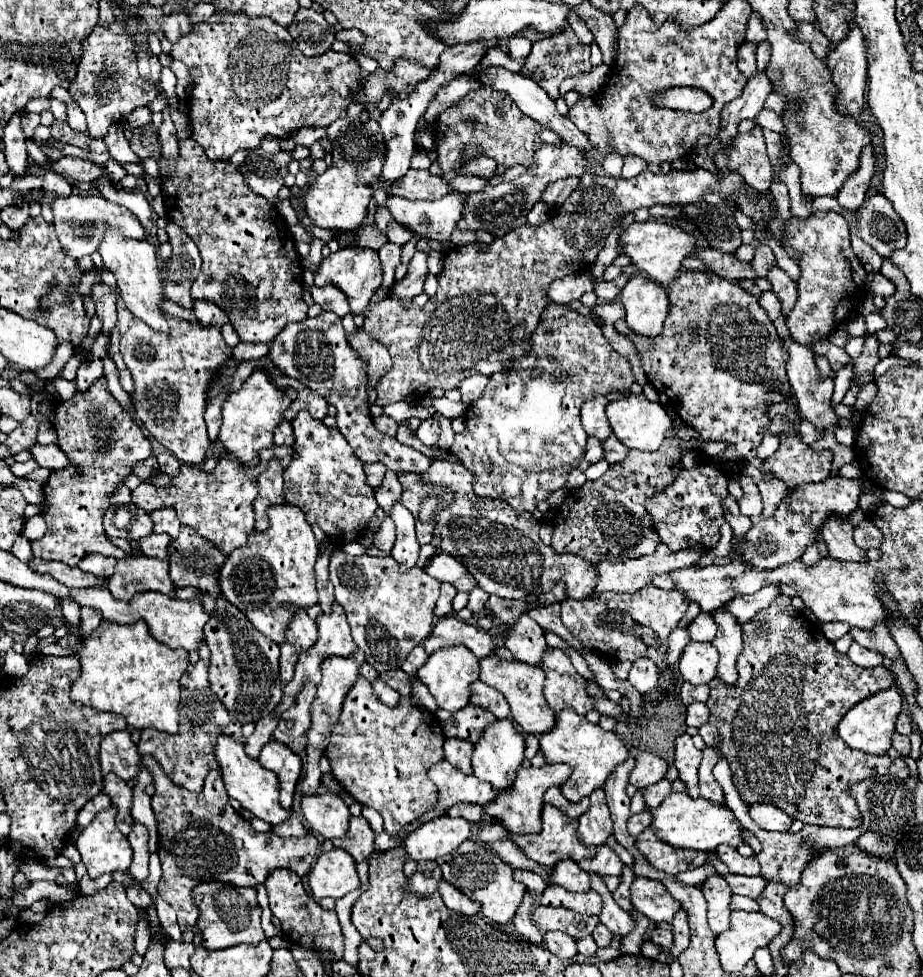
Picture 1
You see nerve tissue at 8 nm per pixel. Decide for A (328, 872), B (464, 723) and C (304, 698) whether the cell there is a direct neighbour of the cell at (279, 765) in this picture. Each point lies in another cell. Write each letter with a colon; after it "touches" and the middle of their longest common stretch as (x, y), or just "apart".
A: apart
B: apart
C: touches (286, 746)

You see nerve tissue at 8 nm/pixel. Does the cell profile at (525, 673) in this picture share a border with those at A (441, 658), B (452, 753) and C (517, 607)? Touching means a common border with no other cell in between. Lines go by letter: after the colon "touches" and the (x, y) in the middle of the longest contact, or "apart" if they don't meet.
A: touches (479, 669)
B: apart
C: apart

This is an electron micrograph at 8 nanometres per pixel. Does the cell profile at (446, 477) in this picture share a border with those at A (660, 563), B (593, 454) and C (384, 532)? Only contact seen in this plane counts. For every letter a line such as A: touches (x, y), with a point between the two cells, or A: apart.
A: touches (596, 578)
B: apart
C: apart

